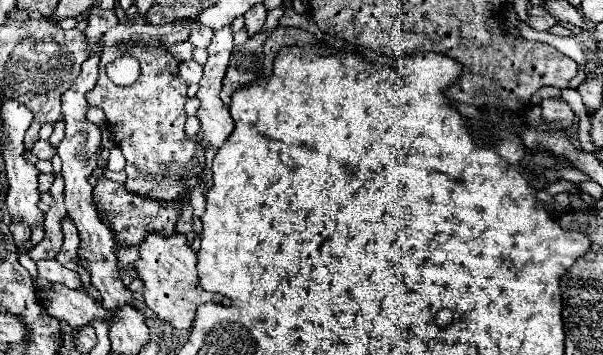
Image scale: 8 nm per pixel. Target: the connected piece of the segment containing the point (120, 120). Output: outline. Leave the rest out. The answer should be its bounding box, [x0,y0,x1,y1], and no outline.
[85,46,205,202]

